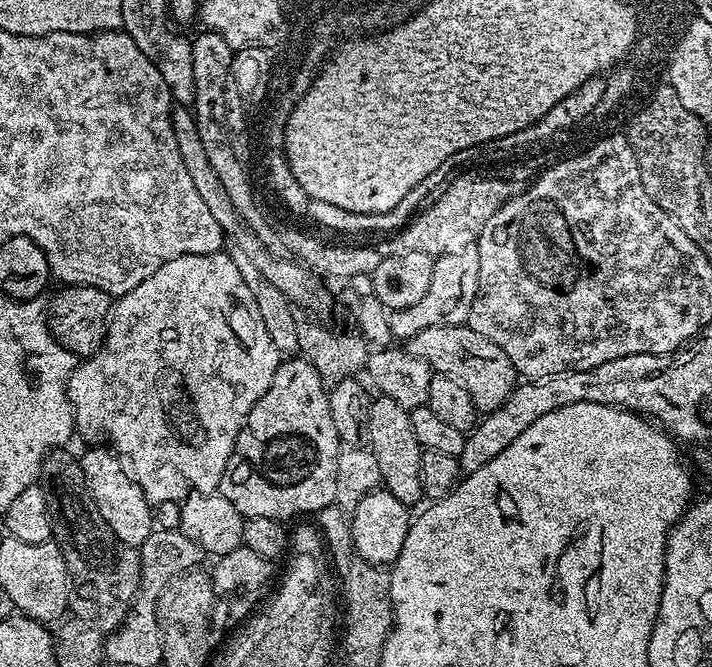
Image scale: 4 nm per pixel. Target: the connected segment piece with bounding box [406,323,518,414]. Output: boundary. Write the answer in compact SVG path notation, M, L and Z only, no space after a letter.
M467 323L443 324L418 330L406 341L406 350L415 356L421 356L432 367L433 372L450 374L450 378L460 380L474 402L477 413L493 412L512 393L518 383L516 367L506 358L506 350L490 338L475 332Z

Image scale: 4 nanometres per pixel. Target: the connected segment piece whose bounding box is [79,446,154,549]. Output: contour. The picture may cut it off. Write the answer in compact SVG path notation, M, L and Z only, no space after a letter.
M104 446L89 448L92 449L85 456L81 455L79 461L86 474L86 486L98 506L98 514L102 514L102 518L121 544L139 549L140 544L146 542L146 538L154 530L153 505L149 504L148 499L142 494L142 490L132 481L127 467L115 451Z

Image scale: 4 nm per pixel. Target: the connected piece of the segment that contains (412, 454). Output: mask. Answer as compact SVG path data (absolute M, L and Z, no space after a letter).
M377 395L370 410L370 426L368 427L367 443L370 445L374 458L378 462L378 470L383 487L388 489L398 502L415 506L422 500L422 478L420 477L421 446L418 438L414 438L414 426L409 409L398 406L394 398Z

